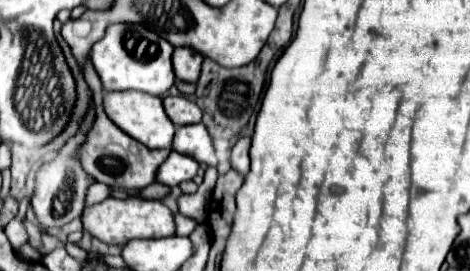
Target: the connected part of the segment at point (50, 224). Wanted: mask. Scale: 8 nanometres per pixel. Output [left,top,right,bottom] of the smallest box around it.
[31,108,95,230]

